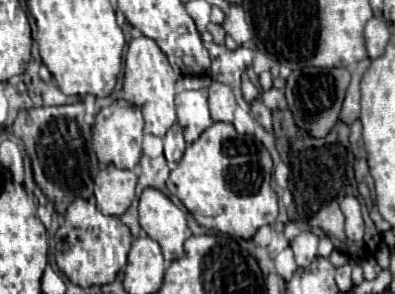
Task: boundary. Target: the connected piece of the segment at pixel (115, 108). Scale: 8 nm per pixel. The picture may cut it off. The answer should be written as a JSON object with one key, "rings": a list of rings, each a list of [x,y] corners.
{"rings":[[[115,100],[113,104],[99,110],[93,124],[93,148],[101,164],[115,164],[117,168],[133,170],[141,158],[143,140],[143,116],[141,108],[125,100]]]}

